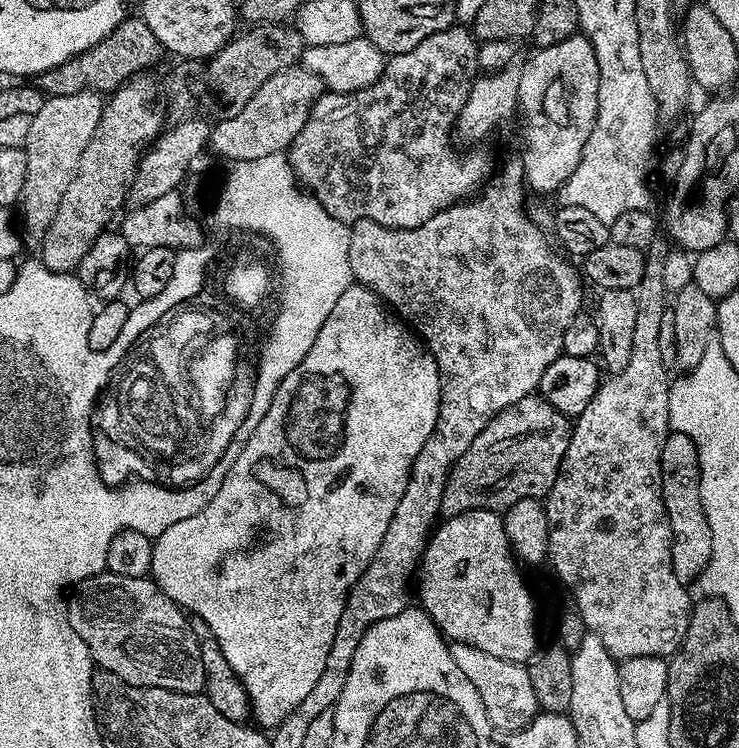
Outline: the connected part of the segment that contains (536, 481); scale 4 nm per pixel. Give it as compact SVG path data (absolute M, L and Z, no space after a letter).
M539 394L518 398L506 410L502 410L492 421L466 446L466 454L454 462L448 472L448 481L442 494L440 516L447 518L469 512L475 508L503 513L514 502L522 502L522 498L544 498L554 486L556 475L560 469L562 458L566 454L566 446L570 446L573 421L563 416L550 402L546 402Z

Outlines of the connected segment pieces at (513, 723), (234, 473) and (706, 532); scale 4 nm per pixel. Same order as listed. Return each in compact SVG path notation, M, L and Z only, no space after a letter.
M453 643L451 645L454 662L458 662L458 670L474 685L474 690L478 690L478 698L482 698L482 706L486 710L488 720L493 728L500 728L503 732L517 732L520 728L526 728L531 724L533 718L538 714L538 705L534 686L530 682L530 674L524 664L506 662L506 658L494 658L494 654L486 654L486 650L478 650L478 646L473 644Z
M353 282L346 290L342 290L342 294L338 294L338 302L335 304L334 310L330 310L330 318L326 318L326 322L322 322L322 330L318 330L318 338L314 338L314 344L310 346L310 354L306 354L306 358L302 358L302 362L298 362L298 366L294 366L294 370L290 370L290 374L286 374L286 378L282 378L282 382L270 402L270 410L266 410L262 422L258 422L254 434L250 434L242 454L238 454L238 458L234 458L234 466L230 466L230 470L226 474L218 494L214 494L214 498L210 498L210 502L205 508L198 510L198 514L194 514L194 518L186 518L183 522L174 522L174 526L170 526L170 530L162 530L162 534L155 537L152 545L151 579L156 581L156 584L162 590L162 594L166 594L166 598L170 598L175 604L179 604L181 608L187 610L191 615L202 618L206 622L206 626L210 626L210 630L214 634L214 638L218 642L226 662L234 670L234 674L242 682L242 686L246 690L251 719L261 729L275 730L294 710L294 706L298 706L298 702L302 702L302 698L306 698L306 694L310 694L310 690L314 690L314 682L318 682L318 678L322 675L322 670L326 670L326 654L330 654L330 642L334 642L334 630L342 618L342 610L346 606L348 591L354 586L354 582L358 582L358 578L366 570L366 566L370 566L370 562L374 558L382 538L386 538L386 526L390 526L390 518L394 518L394 510L398 510L398 502L406 490L408 475L414 466L414 458L418 458L418 450L422 450L426 438L430 438L430 434L438 422L439 409L440 371L438 370L438 362L434 362L427 344L420 339L419 335L409 325L389 311L377 292Z
M669 431L662 446L662 502L666 506L666 518L670 518L672 535L672 565L674 574L684 585L699 581L710 562L714 538L710 534L710 522L706 522L706 510L702 510L700 497L700 463L698 450L690 438L681 432Z

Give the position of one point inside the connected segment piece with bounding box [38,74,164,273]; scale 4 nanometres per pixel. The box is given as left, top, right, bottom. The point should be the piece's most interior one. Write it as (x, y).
(131, 118)

